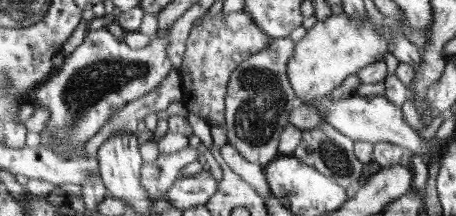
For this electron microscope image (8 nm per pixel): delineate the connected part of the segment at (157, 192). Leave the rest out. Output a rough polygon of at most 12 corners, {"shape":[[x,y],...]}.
{"shape":[[197,148],[160,153],[140,177],[149,197],[164,198]]}

